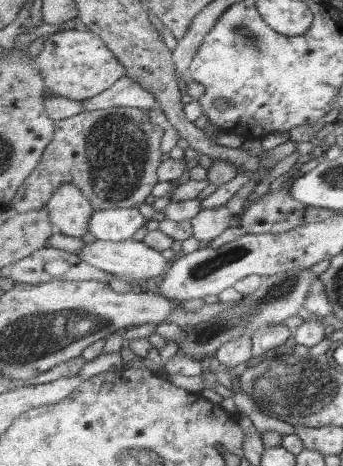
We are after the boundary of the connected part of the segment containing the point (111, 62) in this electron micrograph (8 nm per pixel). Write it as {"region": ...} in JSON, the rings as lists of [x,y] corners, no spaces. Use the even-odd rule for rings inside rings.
{"region":[[[62,30],[49,34],[44,40],[43,48],[34,59],[34,64],[42,70],[46,78],[46,86],[55,95],[72,98],[78,101],[95,98],[118,79],[126,76],[127,67],[116,58],[116,54],[108,48],[108,44],[98,33],[88,31]]]}

